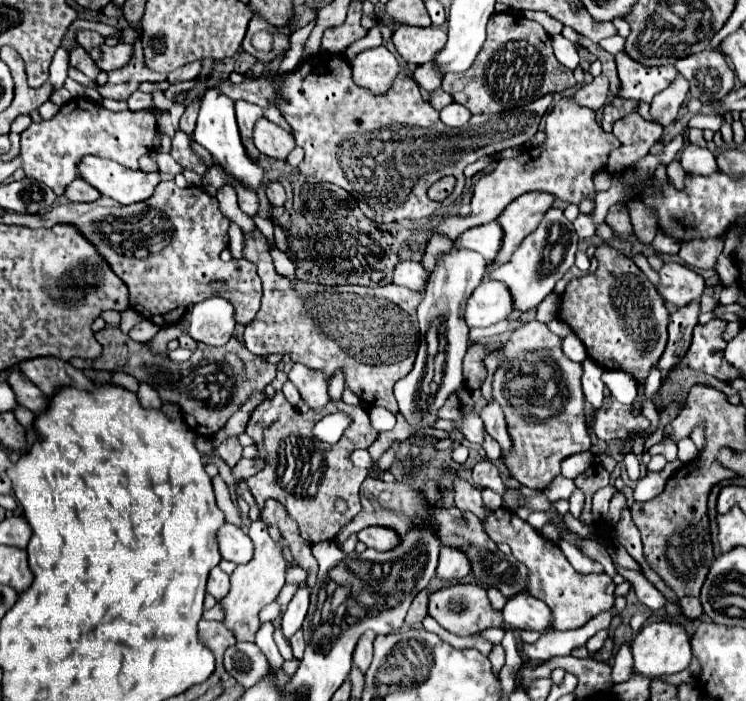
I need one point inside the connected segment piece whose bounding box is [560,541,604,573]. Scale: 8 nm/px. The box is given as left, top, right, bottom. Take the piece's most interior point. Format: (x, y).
(578, 561)

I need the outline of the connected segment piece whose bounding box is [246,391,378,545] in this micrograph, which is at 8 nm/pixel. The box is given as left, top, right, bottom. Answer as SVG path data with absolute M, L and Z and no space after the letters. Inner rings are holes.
M276 391L272 399L262 401L254 409L246 431L264 433L262 445L256 445L258 447L256 457L264 459L264 469L246 479L246 485L254 495L260 511L264 509L264 501L268 497L280 501L286 507L288 515L298 523L302 539L312 545L318 541L332 541L340 531L340 527L352 521L360 513L358 489L366 477L366 469L358 469L350 465L350 461L346 461L346 453L368 447L366 443L372 443L374 437L378 435L378 431L370 425L366 409L346 405L344 401L330 401L326 409L318 409L318 411L310 409L308 413L300 413L298 409L290 407L282 391ZM336 409L344 409L348 415L352 415L352 423L348 425L342 439L336 445L328 445L312 439L310 435L312 425L322 417L334 413ZM336 497L344 497L348 501L346 513L338 513L334 509Z

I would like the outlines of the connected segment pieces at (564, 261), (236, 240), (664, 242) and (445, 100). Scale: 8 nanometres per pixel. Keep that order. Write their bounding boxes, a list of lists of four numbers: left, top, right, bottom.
[[490,207,578,311],[229,222,244,259],[651,230,680,255],[430,89,454,109]]

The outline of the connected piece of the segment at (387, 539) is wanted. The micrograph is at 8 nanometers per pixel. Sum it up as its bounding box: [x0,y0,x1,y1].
[358,527,400,551]

